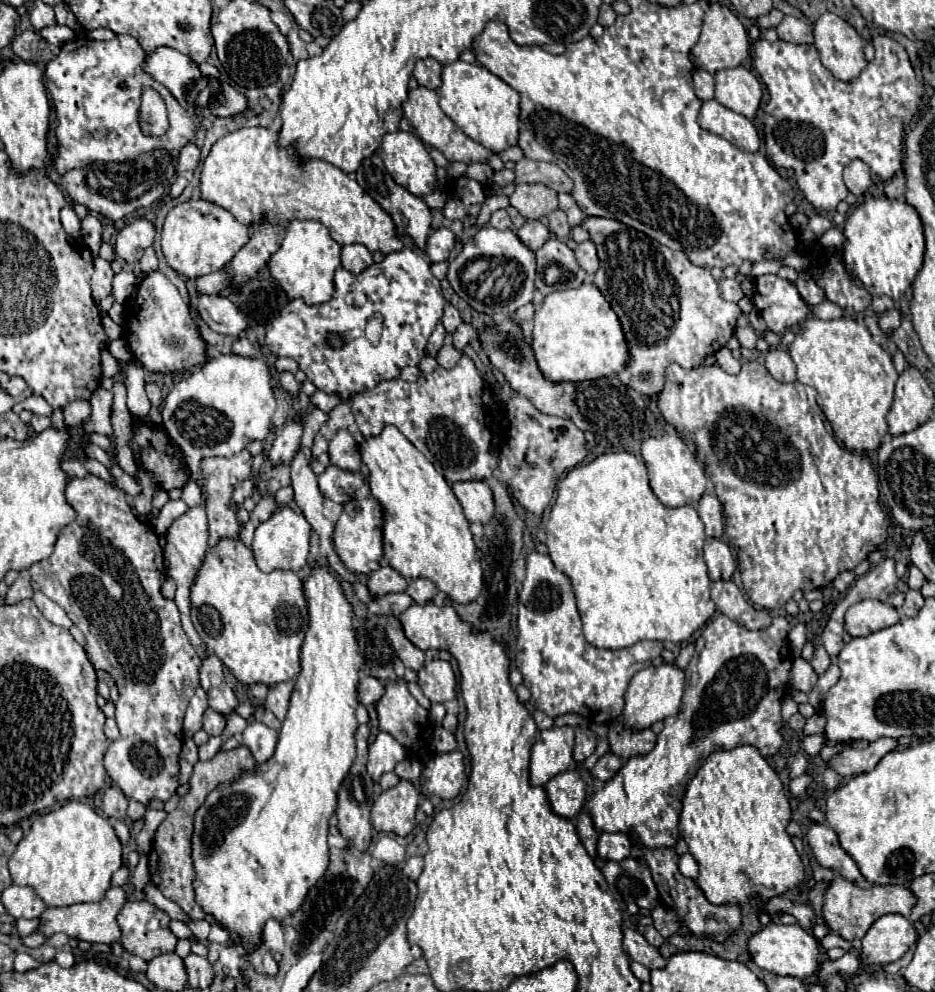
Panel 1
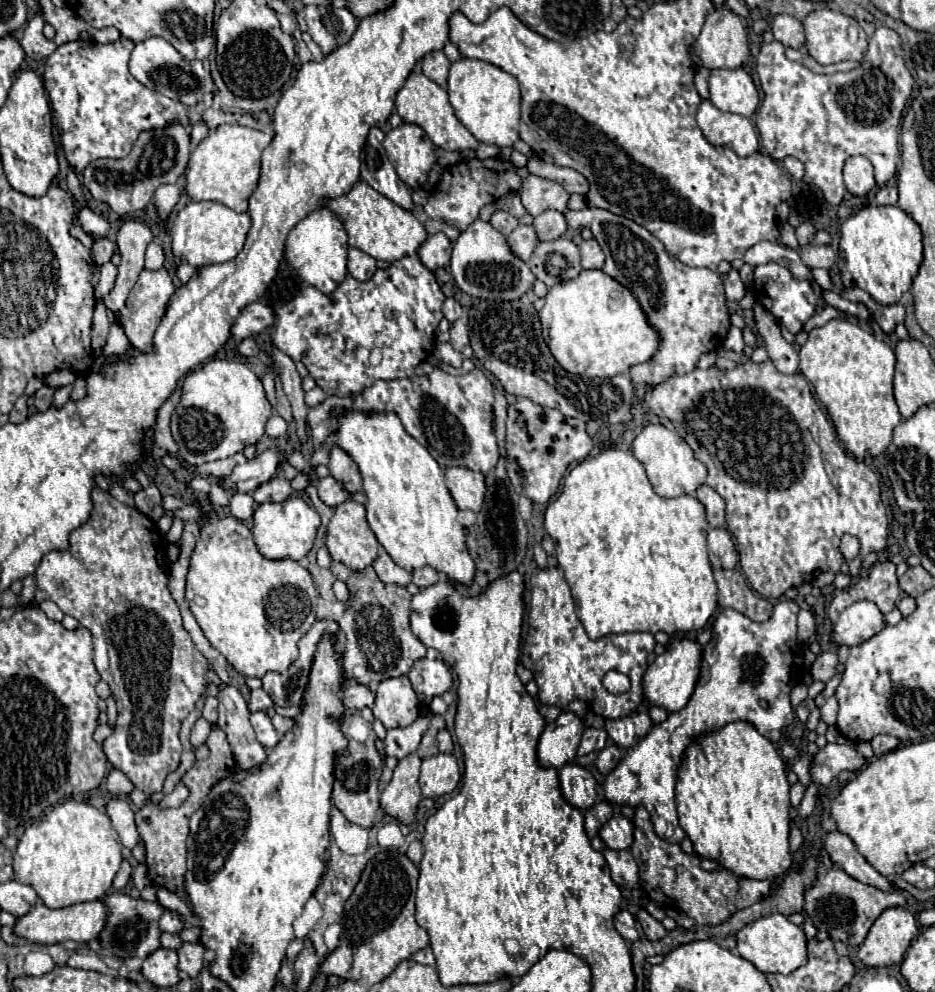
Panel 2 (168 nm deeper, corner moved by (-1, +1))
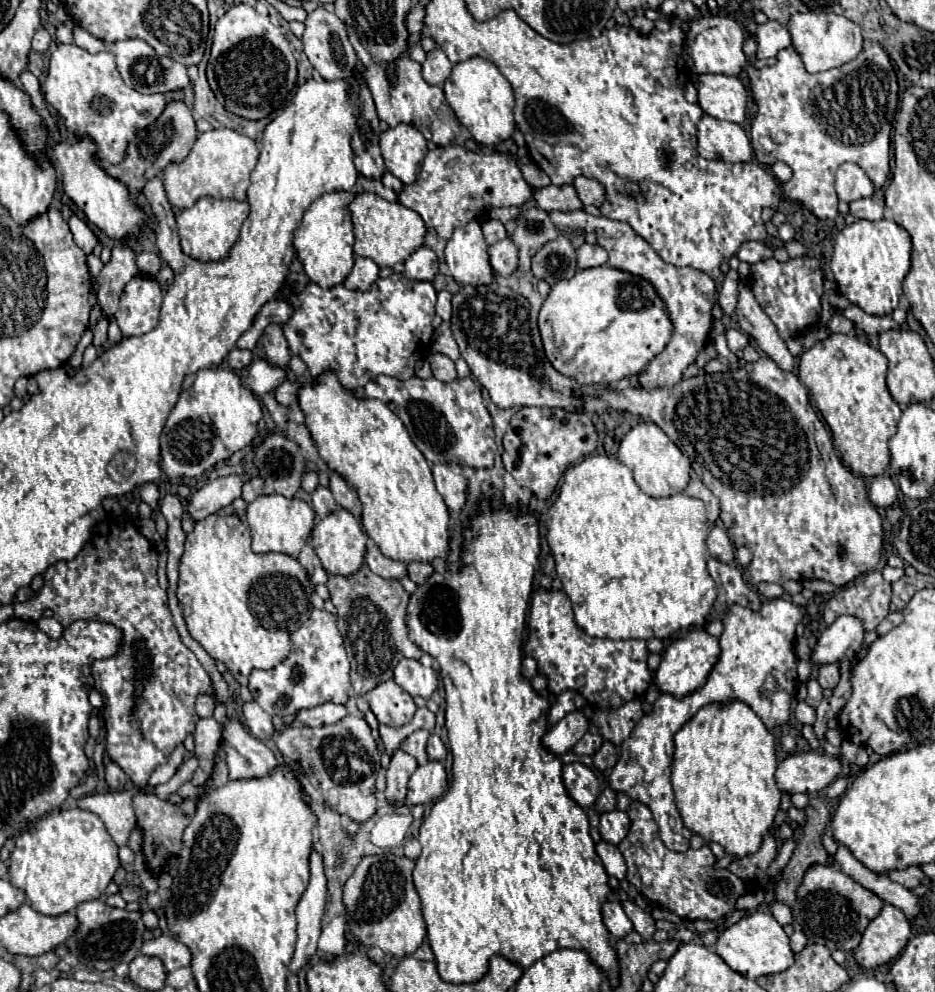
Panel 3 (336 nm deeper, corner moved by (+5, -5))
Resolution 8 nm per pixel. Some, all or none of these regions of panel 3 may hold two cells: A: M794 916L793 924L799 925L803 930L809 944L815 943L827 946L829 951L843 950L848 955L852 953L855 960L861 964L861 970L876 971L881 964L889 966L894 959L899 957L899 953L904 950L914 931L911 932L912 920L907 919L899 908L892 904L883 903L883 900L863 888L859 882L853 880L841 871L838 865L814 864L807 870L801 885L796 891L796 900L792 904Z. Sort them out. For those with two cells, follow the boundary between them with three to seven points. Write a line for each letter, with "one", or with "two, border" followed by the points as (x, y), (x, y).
A: two, border (884, 903), (868, 922), (862, 932), (860, 942), (851, 952)

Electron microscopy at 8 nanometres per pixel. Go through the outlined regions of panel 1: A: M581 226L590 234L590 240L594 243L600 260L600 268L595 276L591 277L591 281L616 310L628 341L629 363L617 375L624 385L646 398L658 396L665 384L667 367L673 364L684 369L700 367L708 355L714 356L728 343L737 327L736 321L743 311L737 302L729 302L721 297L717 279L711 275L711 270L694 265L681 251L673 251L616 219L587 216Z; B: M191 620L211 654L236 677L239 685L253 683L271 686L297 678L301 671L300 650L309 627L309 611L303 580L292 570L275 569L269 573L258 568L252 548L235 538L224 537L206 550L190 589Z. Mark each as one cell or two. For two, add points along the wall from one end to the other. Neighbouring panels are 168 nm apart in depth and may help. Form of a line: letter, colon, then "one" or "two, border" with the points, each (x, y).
A: one
B: one

